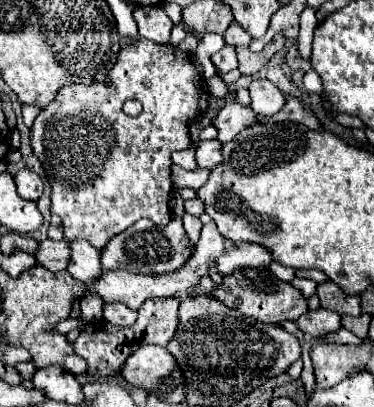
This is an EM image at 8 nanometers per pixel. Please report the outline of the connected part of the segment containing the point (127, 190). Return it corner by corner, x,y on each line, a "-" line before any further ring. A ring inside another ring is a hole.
149,40
125,46
119,52
109,76
109,84
95,82
91,86
63,86
55,102
41,110
31,126
33,154
41,160
51,184
51,212
63,220
67,240
87,240
97,250
103,250
113,236
133,226
141,218
151,218
159,226
171,222
171,210
167,206
173,188
169,170
171,154
175,150
189,148
189,122
209,106
203,76
179,48
-
127,98
135,98
143,104
143,112
139,116
127,118
127,114
123,114
121,106

